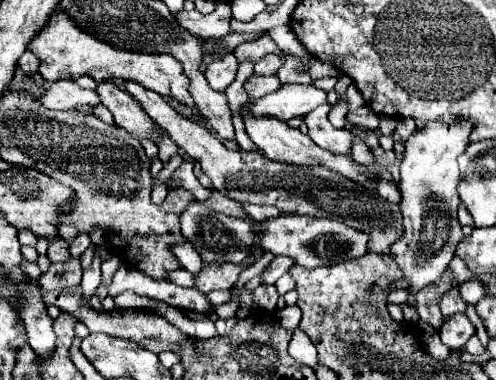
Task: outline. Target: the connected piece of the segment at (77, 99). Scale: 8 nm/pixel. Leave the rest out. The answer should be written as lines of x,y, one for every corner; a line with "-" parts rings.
56,81
40,97
48,109
76,109
82,105
98,105
100,95
92,89
80,87
76,81

